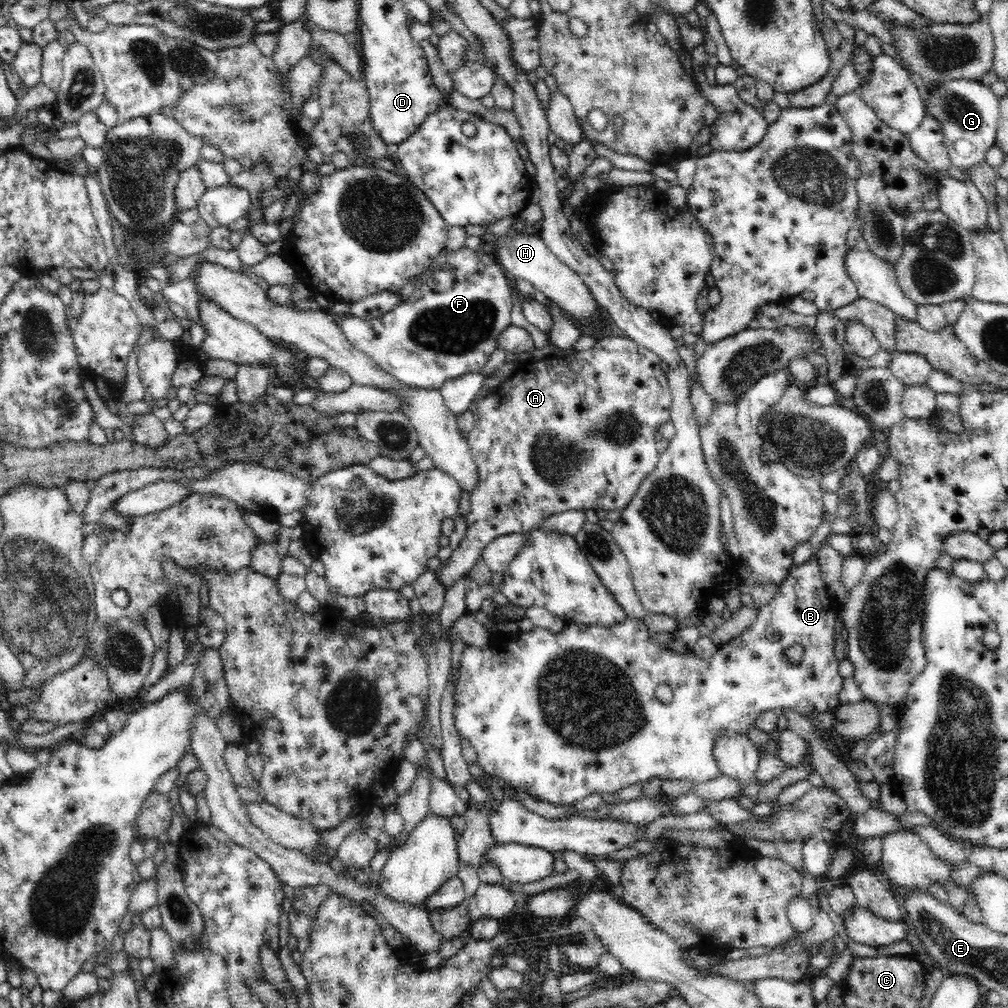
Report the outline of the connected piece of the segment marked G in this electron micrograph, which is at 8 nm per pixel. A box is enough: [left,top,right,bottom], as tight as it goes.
[926,80,1000,171]

